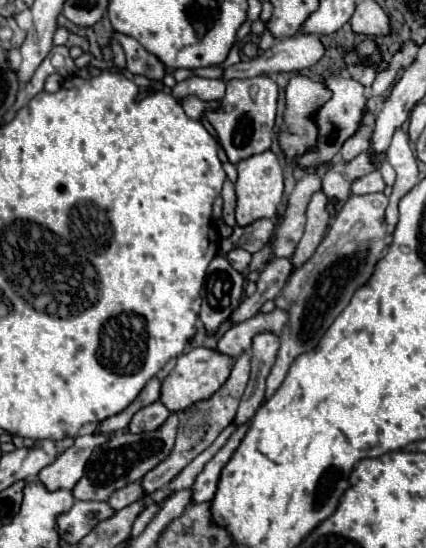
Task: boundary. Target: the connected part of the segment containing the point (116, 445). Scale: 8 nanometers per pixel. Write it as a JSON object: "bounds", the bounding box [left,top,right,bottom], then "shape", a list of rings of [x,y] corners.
{"bounds":[73,413,177,509],"shape":[[[171,413],[167,421],[155,431],[137,433],[137,435],[129,431],[121,431],[111,435],[109,441],[99,445],[99,449],[95,449],[95,453],[87,461],[87,469],[83,477],[73,487],[73,497],[79,501],[107,501],[113,509],[123,509],[129,503],[137,501],[143,495],[143,489],[141,489],[141,483],[135,483],[135,481],[141,481],[141,477],[147,471],[157,467],[171,453],[175,443],[175,433],[177,433],[177,413]]]}

